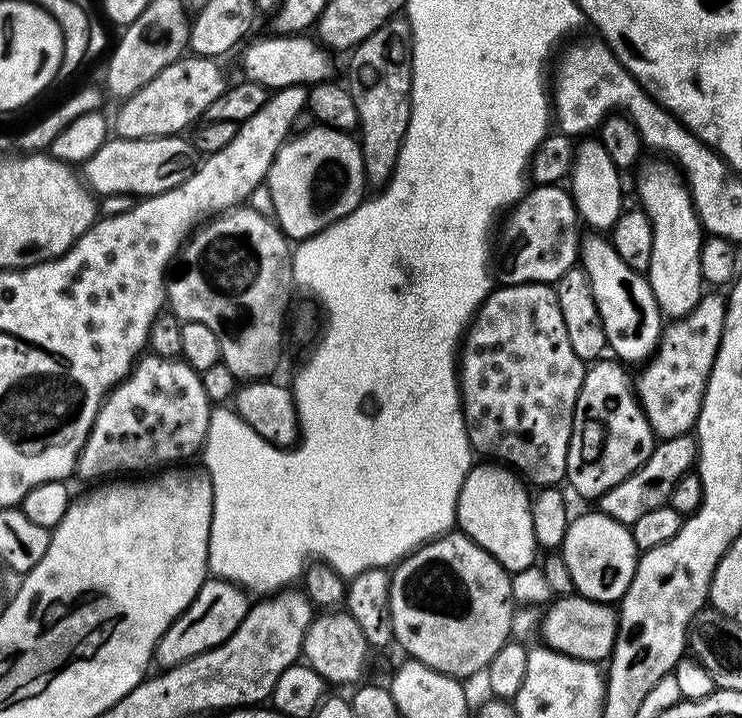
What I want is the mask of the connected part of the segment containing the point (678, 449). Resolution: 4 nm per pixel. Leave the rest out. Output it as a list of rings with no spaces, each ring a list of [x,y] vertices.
[[[692,434],[660,440],[642,467],[634,470],[622,482],[618,482],[618,486],[606,490],[598,497],[599,511],[614,518],[619,524],[631,526],[649,510],[665,507],[672,499],[672,491],[678,478],[689,475],[693,471],[697,451],[696,438]]]

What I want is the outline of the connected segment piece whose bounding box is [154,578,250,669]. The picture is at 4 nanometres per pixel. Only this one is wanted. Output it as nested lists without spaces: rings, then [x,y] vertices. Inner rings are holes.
[[[219,578],[205,580],[194,602],[186,606],[184,613],[169,626],[166,634],[162,634],[162,638],[157,642],[155,663],[160,664],[161,669],[173,668],[198,654],[217,648],[222,642],[226,642],[226,638],[230,638],[230,634],[234,634],[234,630],[238,630],[242,618],[246,618],[249,607],[249,593],[239,584]]]

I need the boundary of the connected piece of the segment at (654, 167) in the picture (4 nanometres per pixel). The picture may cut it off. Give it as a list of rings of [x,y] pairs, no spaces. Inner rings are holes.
[[[656,158],[653,164],[646,165],[640,172],[640,196],[640,204],[644,207],[645,212],[643,215],[646,217],[647,223],[652,226],[652,248],[646,254],[648,285],[654,290],[654,298],[665,317],[681,318],[689,316],[702,304],[702,300],[700,300],[700,288],[702,289],[700,279],[702,229],[696,207],[692,205],[692,193],[689,192],[683,175],[671,163]]]

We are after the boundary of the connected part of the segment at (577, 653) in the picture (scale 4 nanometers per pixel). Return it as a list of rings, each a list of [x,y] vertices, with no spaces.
[[[571,594],[553,599],[543,609],[544,620],[539,621],[538,633],[547,647],[566,654],[575,660],[584,660],[588,664],[599,665],[600,660],[607,661],[614,650],[620,621],[617,609],[579,594]]]

